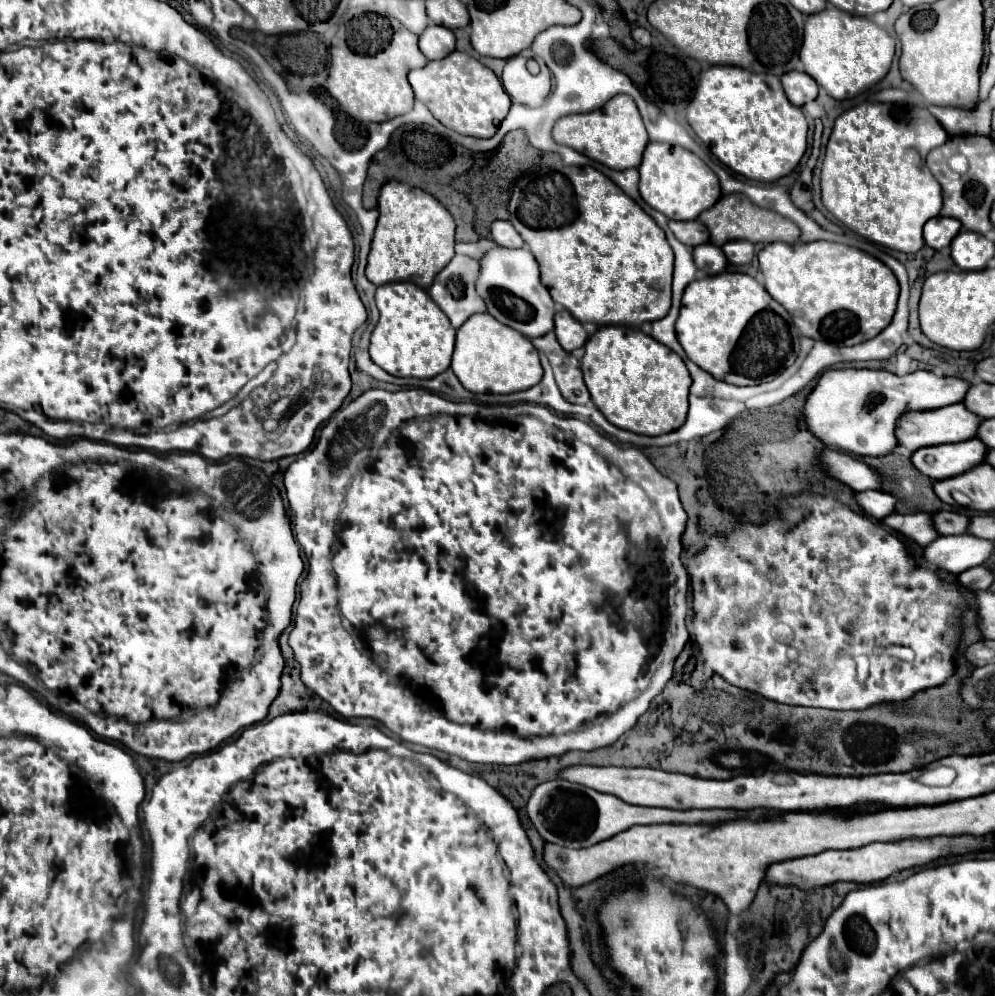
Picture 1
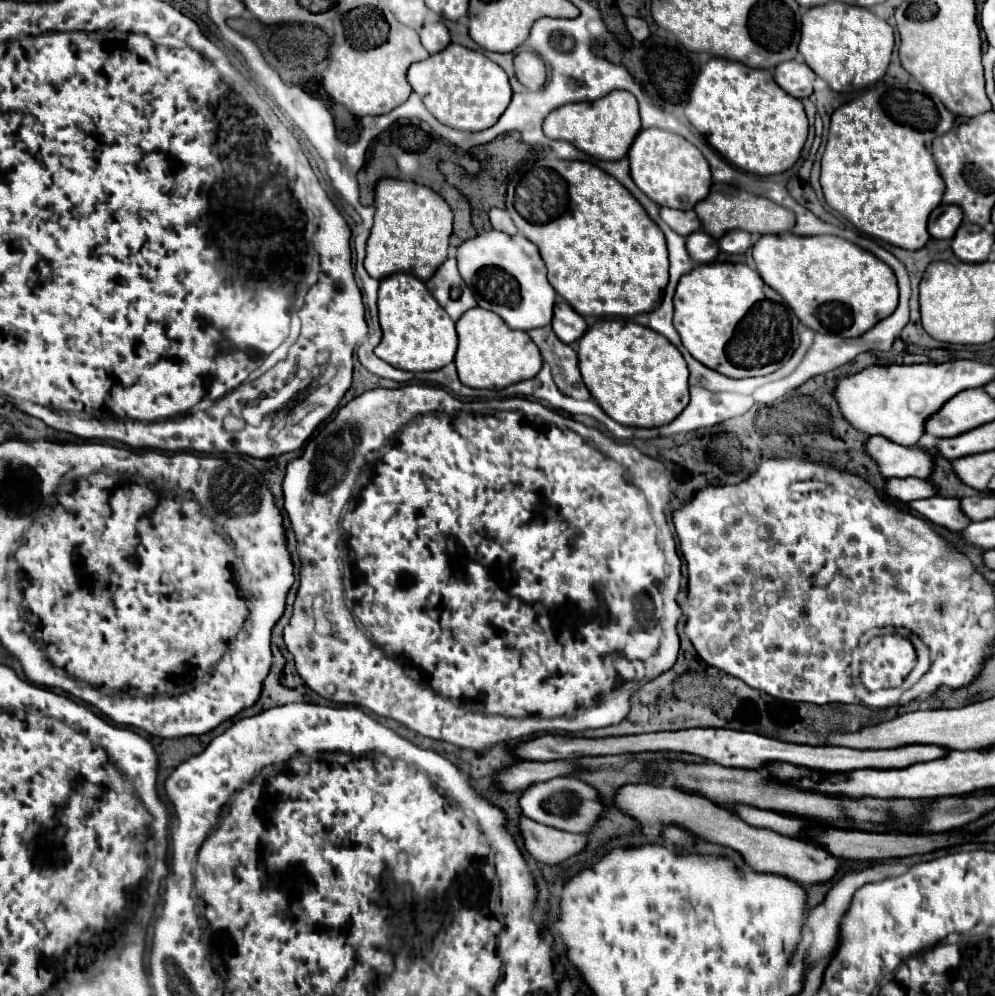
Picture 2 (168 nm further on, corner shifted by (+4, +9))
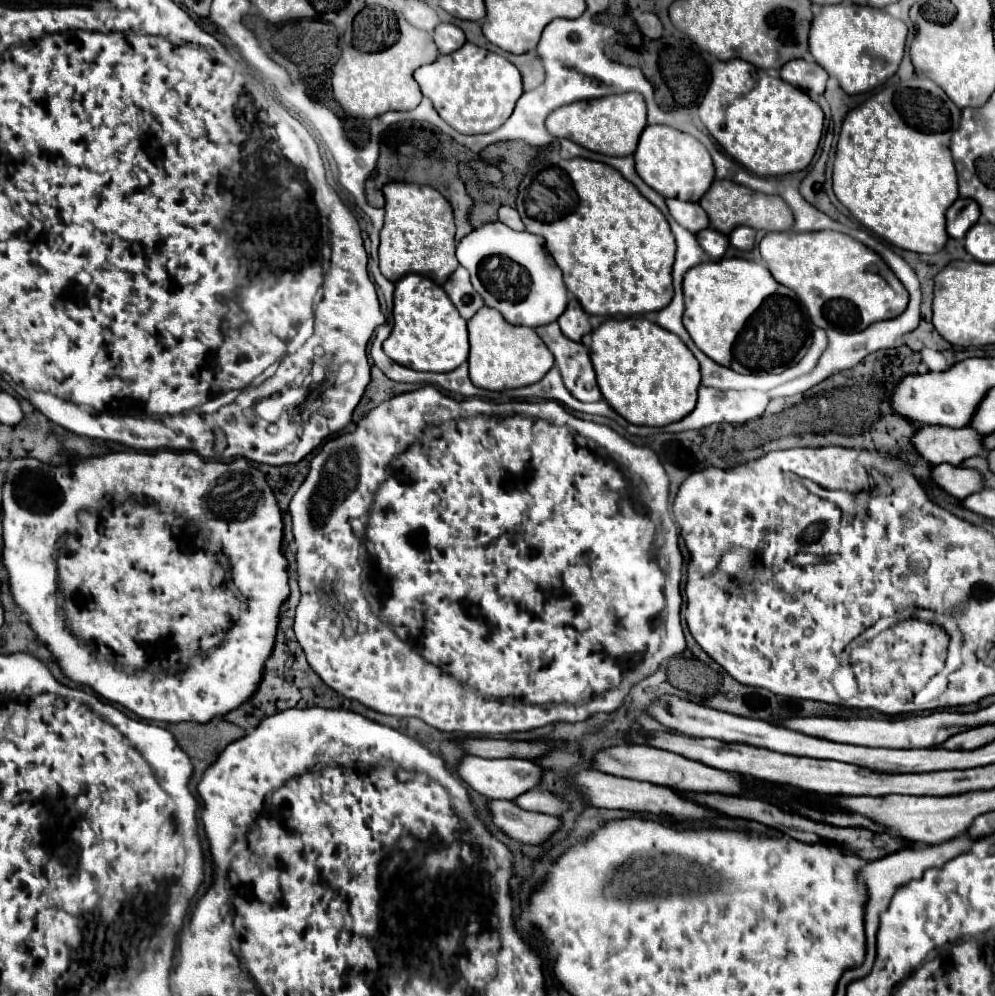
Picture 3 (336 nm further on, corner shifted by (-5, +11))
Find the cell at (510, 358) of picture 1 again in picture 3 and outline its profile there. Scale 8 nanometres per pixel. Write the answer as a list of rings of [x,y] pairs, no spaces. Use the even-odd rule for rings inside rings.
[[[482,307],[468,321],[468,333],[470,333],[470,357],[468,357],[470,379],[474,385],[482,389],[504,391],[526,387],[542,379],[554,365],[552,353],[546,349],[544,341],[536,335],[534,329],[508,325],[506,319],[490,307]]]

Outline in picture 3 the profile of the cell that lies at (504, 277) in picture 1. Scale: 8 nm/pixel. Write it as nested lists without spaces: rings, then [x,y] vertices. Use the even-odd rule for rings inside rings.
[[[486,223],[468,233],[460,243],[456,257],[470,273],[476,293],[492,309],[498,309],[510,325],[542,327],[556,321],[568,303],[562,271],[548,255],[544,239],[528,231],[514,231],[504,223]]]

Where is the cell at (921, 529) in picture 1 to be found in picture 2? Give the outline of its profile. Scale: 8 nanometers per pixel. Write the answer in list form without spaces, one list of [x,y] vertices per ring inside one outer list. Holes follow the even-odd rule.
[[[929,497],[929,499],[917,499],[907,505],[911,511],[915,511],[919,517],[941,525],[949,531],[961,531],[965,525],[969,525],[969,519],[961,515],[959,499],[953,497]]]

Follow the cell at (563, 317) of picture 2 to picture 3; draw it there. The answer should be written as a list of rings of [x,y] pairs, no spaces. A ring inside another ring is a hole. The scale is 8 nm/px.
[[[572,299],[568,303],[568,307],[566,307],[566,311],[558,317],[558,325],[560,325],[562,333],[566,337],[570,337],[572,341],[580,341],[586,333],[592,331],[588,315],[586,315],[586,311],[582,309],[582,305],[576,299]]]

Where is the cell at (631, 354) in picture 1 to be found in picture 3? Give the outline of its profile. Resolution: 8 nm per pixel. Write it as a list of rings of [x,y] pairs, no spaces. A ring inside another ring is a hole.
[[[644,317],[606,319],[592,331],[590,359],[604,399],[634,425],[664,427],[692,413],[696,405],[700,385],[696,357],[674,333]]]

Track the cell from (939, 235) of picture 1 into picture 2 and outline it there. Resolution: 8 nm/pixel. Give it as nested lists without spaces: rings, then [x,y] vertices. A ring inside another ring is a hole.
[[[939,205],[929,215],[929,235],[935,239],[951,239],[963,219],[957,205]]]

